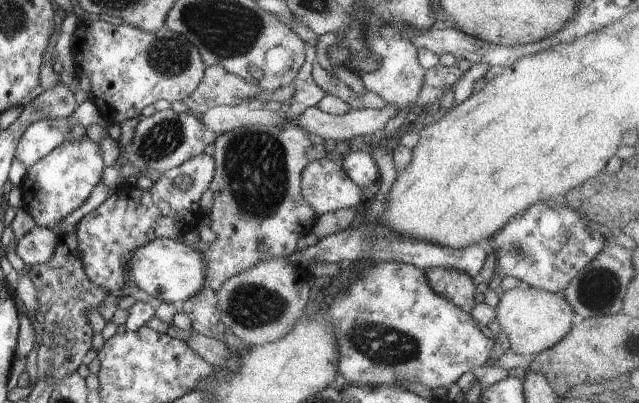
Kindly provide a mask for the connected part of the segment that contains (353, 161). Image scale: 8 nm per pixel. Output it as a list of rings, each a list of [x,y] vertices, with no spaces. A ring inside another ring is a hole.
[[[349,150],[340,163],[349,179],[362,190],[373,186],[380,179],[375,158],[365,150]]]

